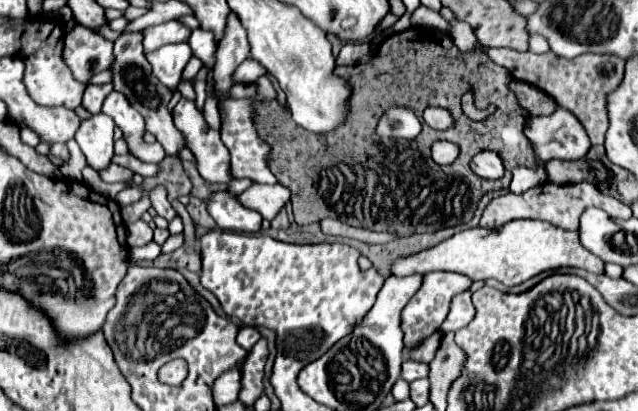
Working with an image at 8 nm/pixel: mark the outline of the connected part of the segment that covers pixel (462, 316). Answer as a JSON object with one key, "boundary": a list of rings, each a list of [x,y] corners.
{"boundary":[[[467,290],[467,292],[459,294],[459,300],[451,302],[449,316],[441,324],[441,332],[457,332],[459,328],[467,326],[467,322],[471,322],[471,318],[473,318],[473,304],[471,304],[471,292]]]}

